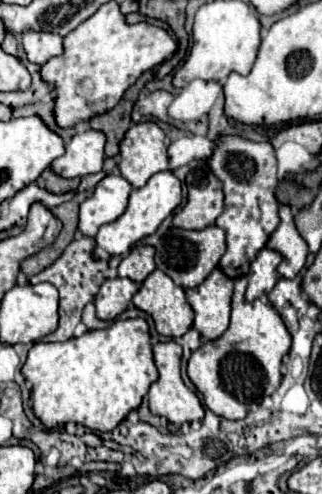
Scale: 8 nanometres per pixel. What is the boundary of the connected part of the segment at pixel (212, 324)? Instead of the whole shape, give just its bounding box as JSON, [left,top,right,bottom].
[186,267,232,341]

